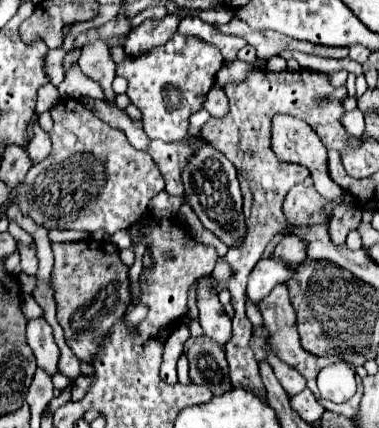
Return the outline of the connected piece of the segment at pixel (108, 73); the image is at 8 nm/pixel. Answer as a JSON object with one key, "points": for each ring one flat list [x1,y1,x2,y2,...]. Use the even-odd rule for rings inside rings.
{"points":[[94,41,94,43,82,45,78,67,82,69,82,73,86,77,100,83,108,101,114,101,116,93,112,91,112,81,116,77,116,63,112,61,110,49,104,41]]}

